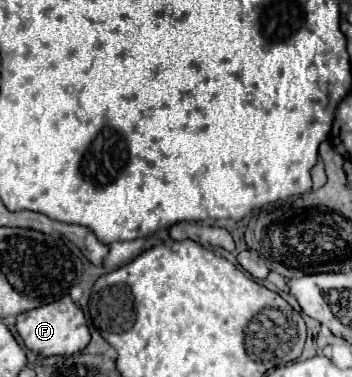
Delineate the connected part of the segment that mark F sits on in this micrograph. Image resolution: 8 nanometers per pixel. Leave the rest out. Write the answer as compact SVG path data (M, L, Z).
M64 295L60 301L20 313L16 319L16 331L22 337L24 345L42 357L72 355L82 351L90 343L90 331L88 331L84 313L68 295Z

